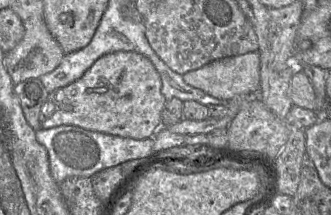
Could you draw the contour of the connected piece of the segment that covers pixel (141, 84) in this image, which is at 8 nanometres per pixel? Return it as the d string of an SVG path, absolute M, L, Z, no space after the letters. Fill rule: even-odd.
M117 51L99 57L71 84L48 94L54 105L51 116L41 121L41 129L74 125L86 130L145 139L161 127L161 112L166 98L161 93L161 78L148 58L132 51Z

